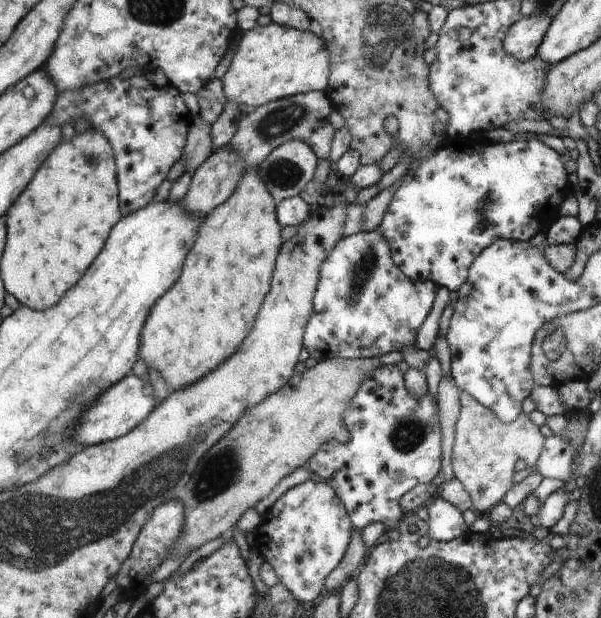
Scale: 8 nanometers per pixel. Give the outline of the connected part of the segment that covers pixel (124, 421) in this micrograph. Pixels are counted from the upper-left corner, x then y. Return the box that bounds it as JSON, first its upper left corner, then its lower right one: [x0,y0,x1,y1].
[75,374,159,447]

